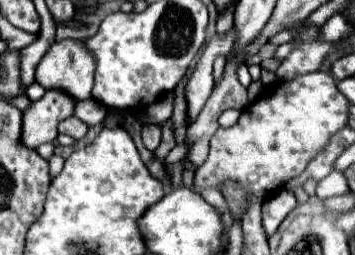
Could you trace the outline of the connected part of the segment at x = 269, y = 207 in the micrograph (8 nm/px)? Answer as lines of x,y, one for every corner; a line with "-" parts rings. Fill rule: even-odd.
277,192
275,196
271,196
265,204
263,204
263,230
265,230
265,236
271,238
279,224
285,220
285,216
297,206
295,202
295,196
291,192

